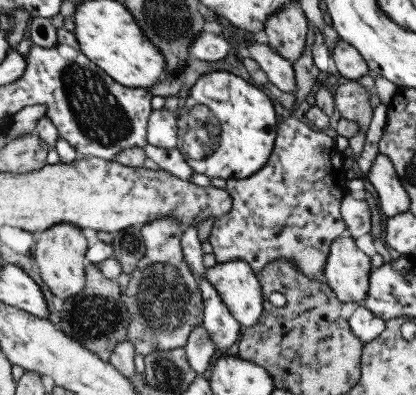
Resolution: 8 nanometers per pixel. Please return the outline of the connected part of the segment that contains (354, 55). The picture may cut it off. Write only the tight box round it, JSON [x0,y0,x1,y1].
[331,40,370,81]

